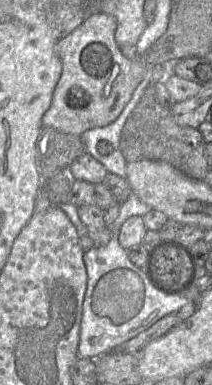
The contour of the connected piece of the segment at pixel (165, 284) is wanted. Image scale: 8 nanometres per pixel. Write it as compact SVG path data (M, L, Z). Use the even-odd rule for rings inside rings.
M165 245L157 249L146 268L147 276L169 292L182 288L192 273L191 254L174 245Z

